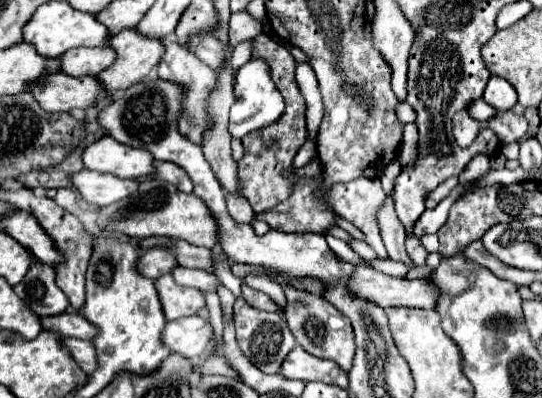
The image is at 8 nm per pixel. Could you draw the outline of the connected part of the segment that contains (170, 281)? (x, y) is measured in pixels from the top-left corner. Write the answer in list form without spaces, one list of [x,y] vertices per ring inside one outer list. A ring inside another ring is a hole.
[[[162,275],[156,281],[156,287],[158,287],[160,301],[162,301],[162,311],[168,321],[196,315],[198,311],[206,307],[206,299],[202,291],[194,287],[178,285],[172,275]]]

